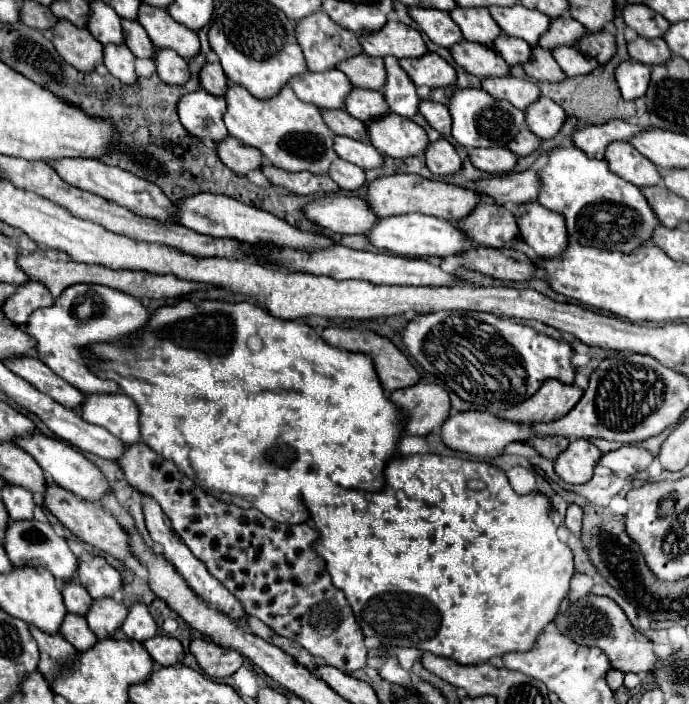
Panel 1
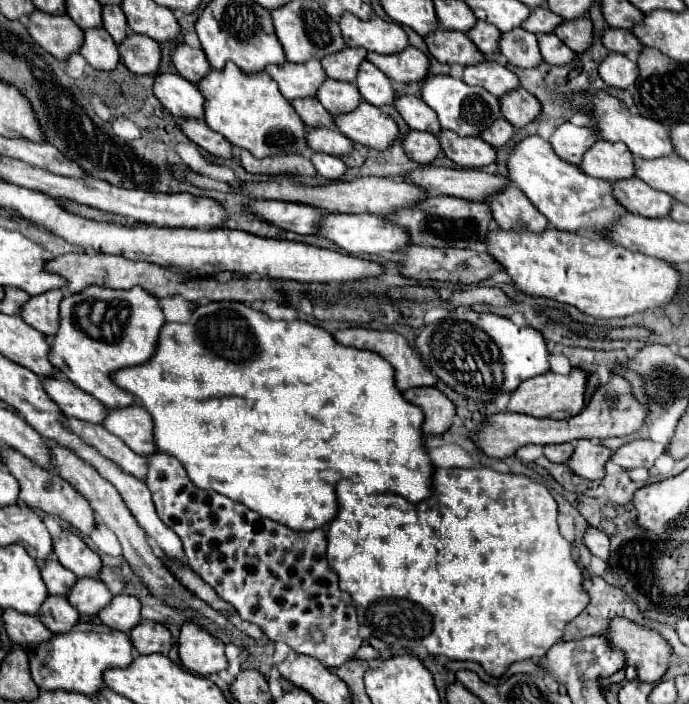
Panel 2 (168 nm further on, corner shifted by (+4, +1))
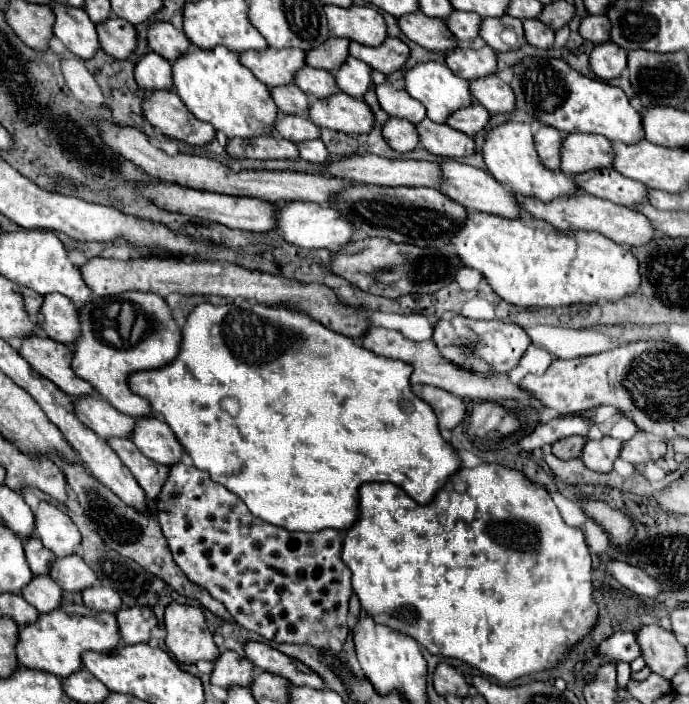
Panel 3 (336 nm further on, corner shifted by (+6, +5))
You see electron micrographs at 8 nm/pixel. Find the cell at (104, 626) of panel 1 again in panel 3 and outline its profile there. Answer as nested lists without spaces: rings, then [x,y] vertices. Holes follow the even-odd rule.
[[[80,555],[56,559],[50,567],[50,577],[60,585],[62,591],[68,593],[80,593],[98,583],[98,577],[94,577],[94,571],[82,561]]]

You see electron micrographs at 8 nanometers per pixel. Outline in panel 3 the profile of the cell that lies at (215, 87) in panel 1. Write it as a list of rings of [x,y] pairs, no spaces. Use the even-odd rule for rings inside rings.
[[[154,23],[148,29],[148,45],[152,51],[162,55],[168,61],[176,61],[178,57],[186,55],[190,49],[188,37],[174,29],[172,23]]]

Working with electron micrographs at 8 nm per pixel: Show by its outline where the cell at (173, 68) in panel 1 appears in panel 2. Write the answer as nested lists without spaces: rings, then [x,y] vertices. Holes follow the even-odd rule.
[[[130,33],[120,45],[118,53],[122,63],[138,75],[154,75],[160,67],[160,47],[156,41],[144,35]]]

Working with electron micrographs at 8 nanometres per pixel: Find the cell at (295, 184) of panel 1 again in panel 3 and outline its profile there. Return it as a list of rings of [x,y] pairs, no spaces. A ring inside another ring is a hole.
[[[256,137],[256,139],[230,139],[226,145],[228,155],[234,159],[298,159],[298,147],[286,139]]]

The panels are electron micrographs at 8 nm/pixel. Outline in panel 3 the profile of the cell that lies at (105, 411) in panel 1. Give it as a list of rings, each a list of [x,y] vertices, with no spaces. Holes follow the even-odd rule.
[[[154,415],[138,417],[130,439],[148,459],[154,459],[162,465],[172,465],[182,459],[182,447],[176,441],[172,429]]]

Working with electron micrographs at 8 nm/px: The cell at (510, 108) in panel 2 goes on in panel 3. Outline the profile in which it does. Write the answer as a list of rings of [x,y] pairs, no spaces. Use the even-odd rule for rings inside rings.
[[[490,75],[478,81],[470,81],[470,91],[480,105],[490,113],[512,113],[514,111],[514,91],[498,75]]]

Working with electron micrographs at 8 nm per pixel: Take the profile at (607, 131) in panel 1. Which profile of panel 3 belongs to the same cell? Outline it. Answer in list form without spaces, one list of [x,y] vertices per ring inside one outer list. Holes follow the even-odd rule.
[[[542,127],[538,133],[534,133],[538,157],[548,169],[554,169],[554,171],[560,169],[560,157],[562,157],[560,149],[562,149],[564,137],[566,133],[554,127]]]

